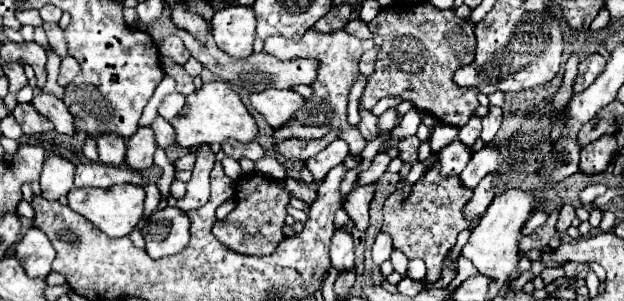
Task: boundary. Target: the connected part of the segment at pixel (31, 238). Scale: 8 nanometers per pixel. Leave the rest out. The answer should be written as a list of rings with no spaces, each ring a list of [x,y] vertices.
[[[30,228],[16,244],[16,258],[30,278],[44,278],[50,274],[54,248],[38,228]]]

